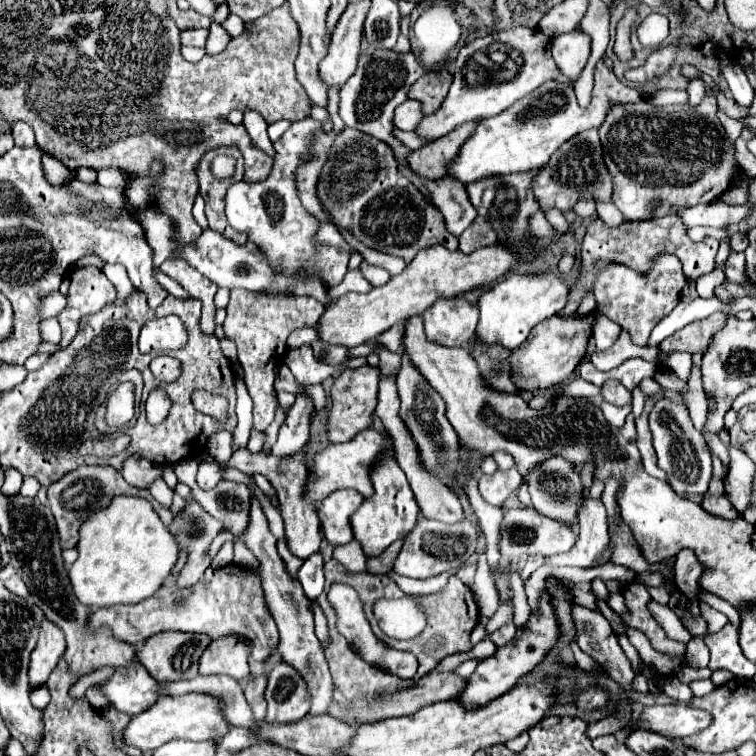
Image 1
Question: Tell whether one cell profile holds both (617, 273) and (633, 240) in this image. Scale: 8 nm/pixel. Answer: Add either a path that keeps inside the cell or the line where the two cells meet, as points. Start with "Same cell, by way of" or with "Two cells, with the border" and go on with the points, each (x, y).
Two cells, with the border (593, 287), (598, 271), (601, 271), (608, 263), (626, 264), (630, 268), (634, 268), (638, 273), (644, 274), (650, 270), (652, 259), (657, 255)

